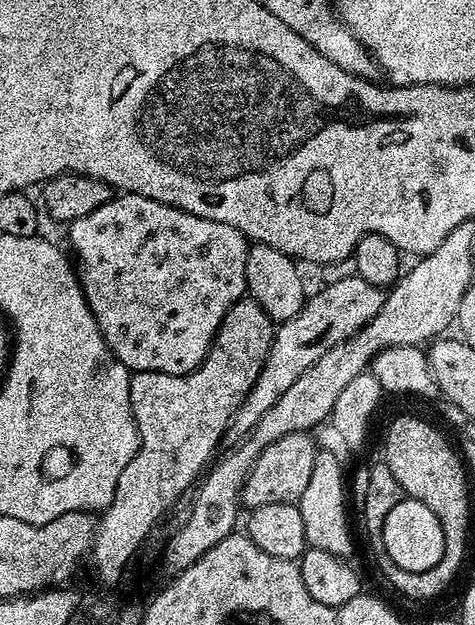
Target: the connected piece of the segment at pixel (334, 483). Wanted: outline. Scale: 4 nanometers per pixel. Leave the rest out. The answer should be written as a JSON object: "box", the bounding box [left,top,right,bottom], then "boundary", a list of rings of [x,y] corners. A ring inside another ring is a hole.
{"box":[298,450,352,557],"boundary":[[[317,450],[310,479],[298,500],[309,548],[326,550],[341,557],[350,556],[352,531],[348,528],[348,507],[344,504],[344,493],[346,497],[346,477],[344,481],[344,467],[339,457],[332,451]]]}

